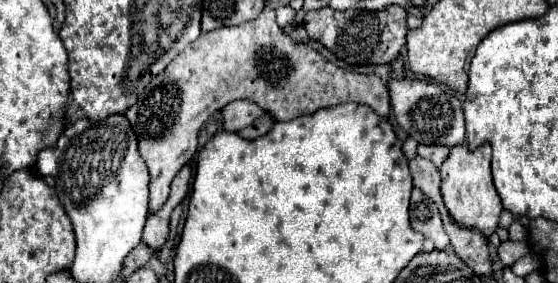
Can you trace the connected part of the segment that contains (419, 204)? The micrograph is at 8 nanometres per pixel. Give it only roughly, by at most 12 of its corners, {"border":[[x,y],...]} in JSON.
{"border":[[418,189],[410,199],[410,225],[448,249],[438,209]]}

